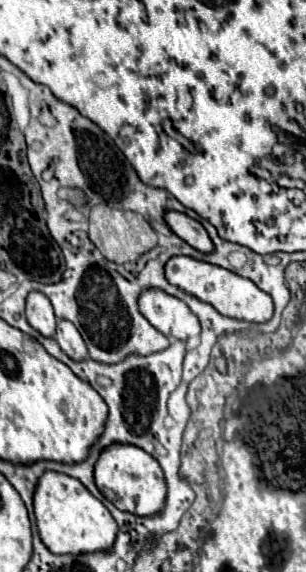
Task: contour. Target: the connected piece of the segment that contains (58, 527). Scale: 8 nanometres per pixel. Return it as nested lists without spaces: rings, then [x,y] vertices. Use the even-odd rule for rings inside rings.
[[[43,472],[33,492],[33,512],[43,544],[55,554],[83,554],[107,550],[117,536],[117,522],[109,510],[77,480],[61,472]]]

